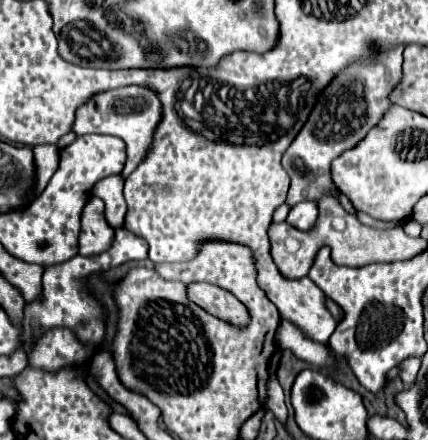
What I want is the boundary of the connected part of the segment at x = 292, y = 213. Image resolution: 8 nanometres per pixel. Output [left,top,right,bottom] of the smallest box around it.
[286,200,318,231]

